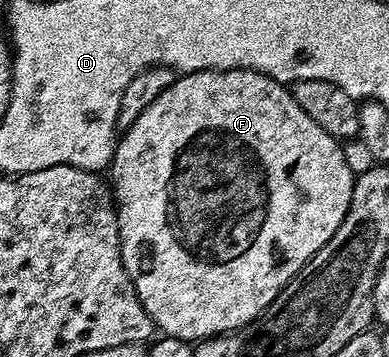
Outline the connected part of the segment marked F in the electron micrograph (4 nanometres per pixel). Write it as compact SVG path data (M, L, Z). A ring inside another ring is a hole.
M190 71L181 74L166 88L129 127L119 136L114 147L110 172L116 178L114 202L120 222L120 252L126 273L132 279L134 289L157 328L164 335L179 339L199 341L216 335L227 335L254 321L278 297L278 293L300 272L302 265L334 237L334 229L343 221L352 200L354 170L348 164L339 142L326 129L314 125L310 117L294 101L291 90L285 84L274 81L257 71Z

